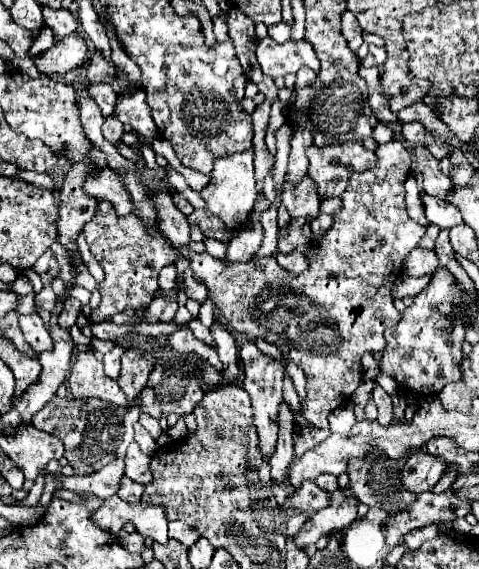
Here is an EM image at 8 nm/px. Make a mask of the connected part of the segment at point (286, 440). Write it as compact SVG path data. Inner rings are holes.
M281 402L281 408L279 408L279 438L277 438L275 454L269 460L271 462L271 476L281 488L287 486L287 470L293 462L293 434L291 434L293 424L295 424L295 420L293 420L291 408L285 402Z

